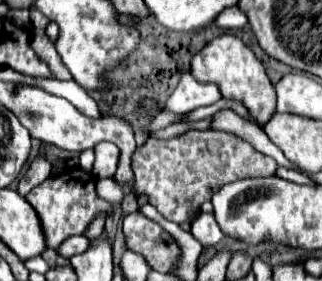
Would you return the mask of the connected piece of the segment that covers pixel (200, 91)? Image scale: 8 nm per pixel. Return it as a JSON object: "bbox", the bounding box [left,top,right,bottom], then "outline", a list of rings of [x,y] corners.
{"bbox":[164,72,222,114],"outline":[[[190,72],[182,76],[178,88],[172,92],[172,96],[168,98],[164,112],[172,112],[172,114],[186,114],[194,108],[200,106],[208,106],[218,102],[222,96],[216,88],[216,84],[200,84]]]}

